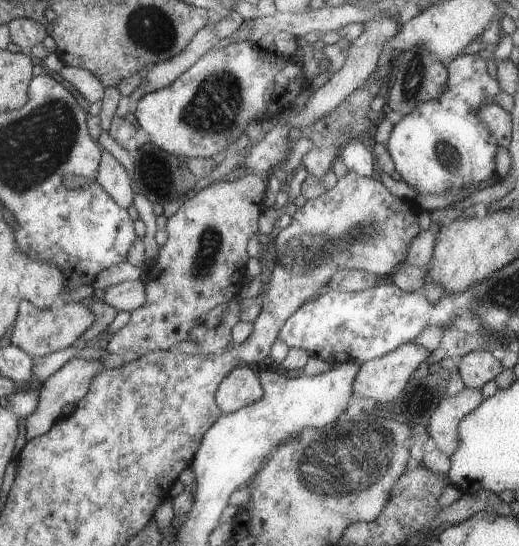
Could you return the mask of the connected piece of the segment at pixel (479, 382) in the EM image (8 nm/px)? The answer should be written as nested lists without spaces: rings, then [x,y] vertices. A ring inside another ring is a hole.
[[[484,349],[465,353],[457,366],[462,383],[473,390],[480,390],[484,383],[494,379],[500,371],[502,367],[498,354]]]

